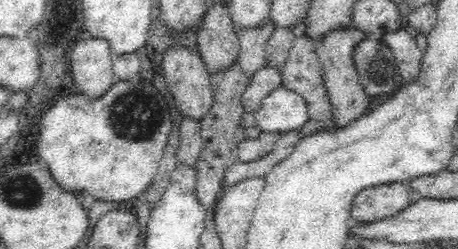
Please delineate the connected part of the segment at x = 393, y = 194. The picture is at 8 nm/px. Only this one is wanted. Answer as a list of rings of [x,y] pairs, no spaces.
[[[405,182],[371,186],[360,190],[352,202],[351,221],[376,222],[404,210],[410,203]]]

